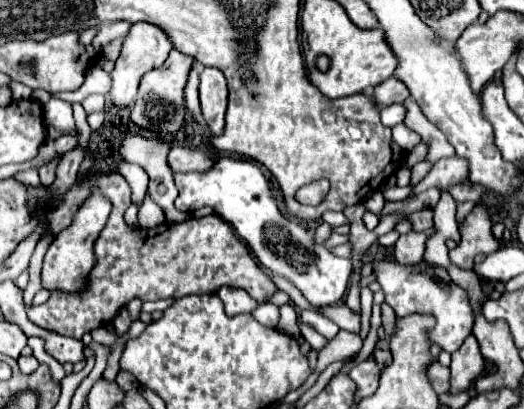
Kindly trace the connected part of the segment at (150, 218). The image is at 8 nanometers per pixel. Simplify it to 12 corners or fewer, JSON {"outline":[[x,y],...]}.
{"outline":[[149,198],[139,208],[139,226],[155,228],[165,222],[163,210]]}

